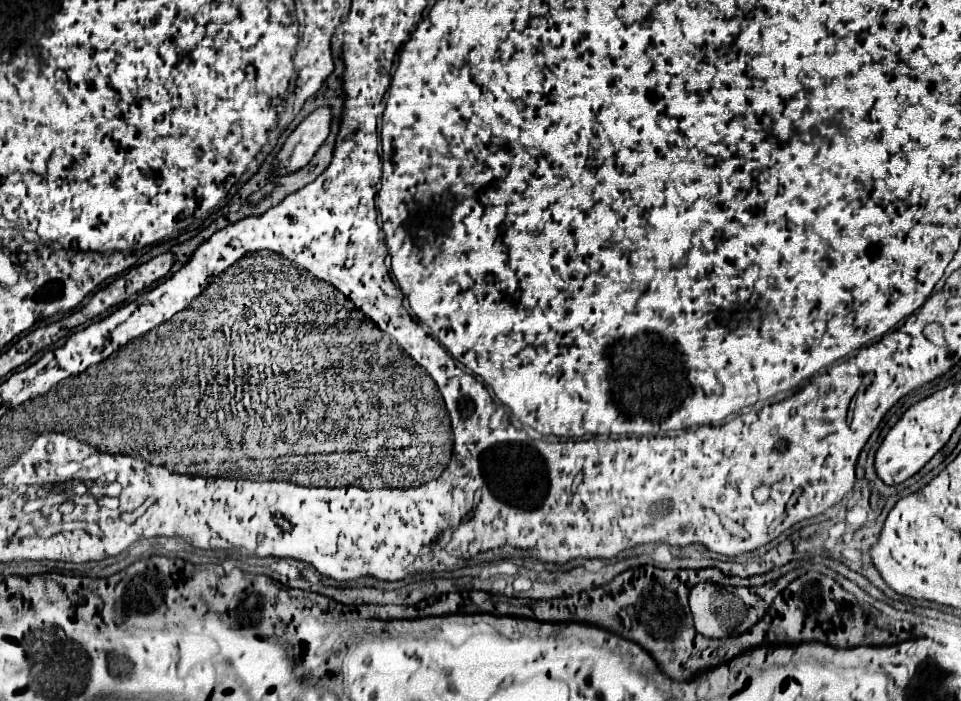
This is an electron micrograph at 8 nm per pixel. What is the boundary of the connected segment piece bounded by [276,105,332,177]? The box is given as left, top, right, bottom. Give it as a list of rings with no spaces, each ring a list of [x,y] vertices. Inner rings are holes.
[[[324,105],[312,111],[286,139],[276,157],[276,177],[288,175],[310,163],[318,147],[326,141],[332,123],[332,107]]]

